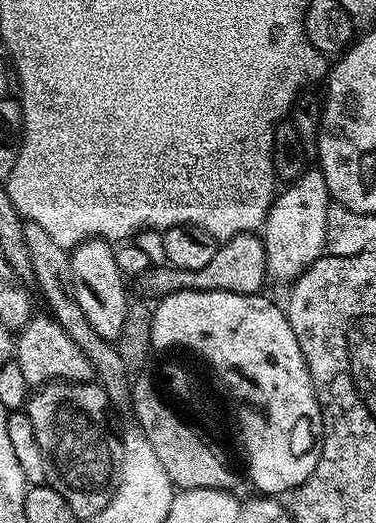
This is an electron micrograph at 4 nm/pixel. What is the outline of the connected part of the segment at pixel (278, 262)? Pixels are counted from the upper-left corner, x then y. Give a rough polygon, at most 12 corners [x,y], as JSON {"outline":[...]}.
{"outline":[[308,168],[261,227],[267,272],[290,284],[325,254],[333,199]]}

